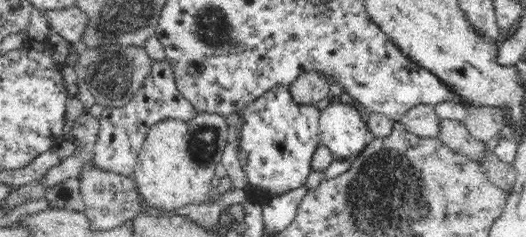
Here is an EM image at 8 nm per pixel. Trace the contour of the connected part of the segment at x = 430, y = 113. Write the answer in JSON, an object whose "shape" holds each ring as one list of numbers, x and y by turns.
{"shape":[[420,104,409,109,400,121,412,134,424,139,436,139,440,135,441,119,434,111,434,105]]}

